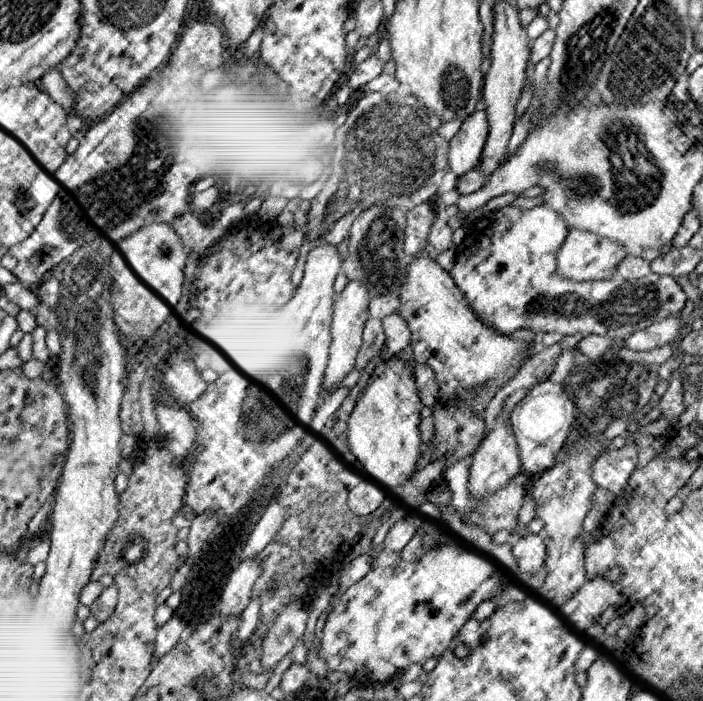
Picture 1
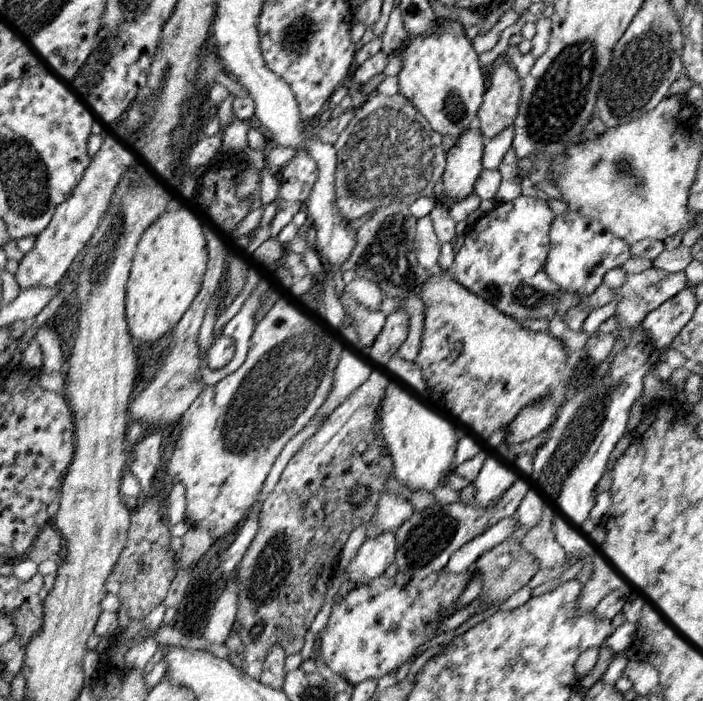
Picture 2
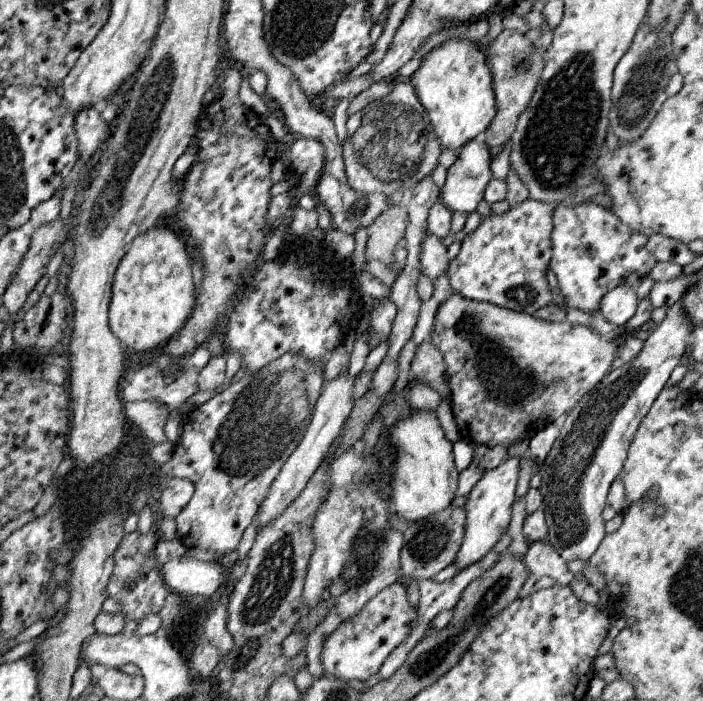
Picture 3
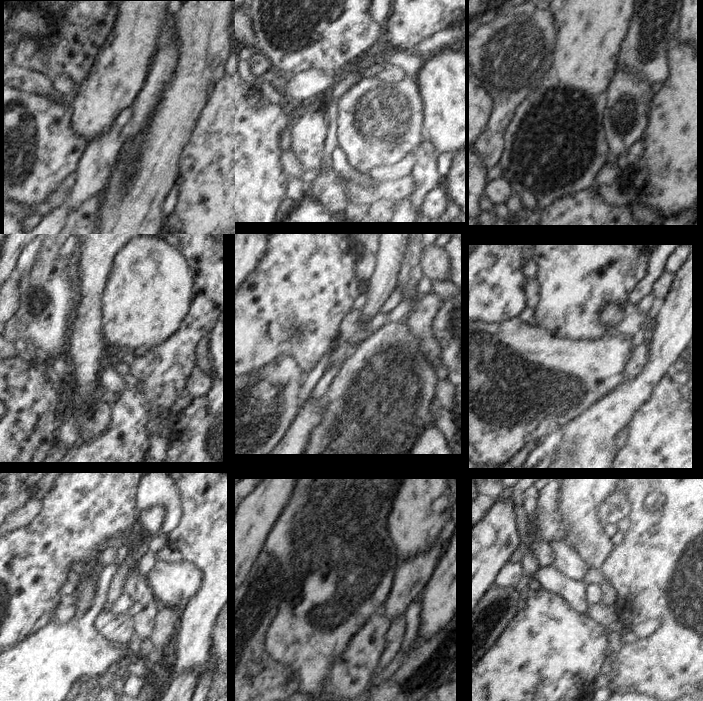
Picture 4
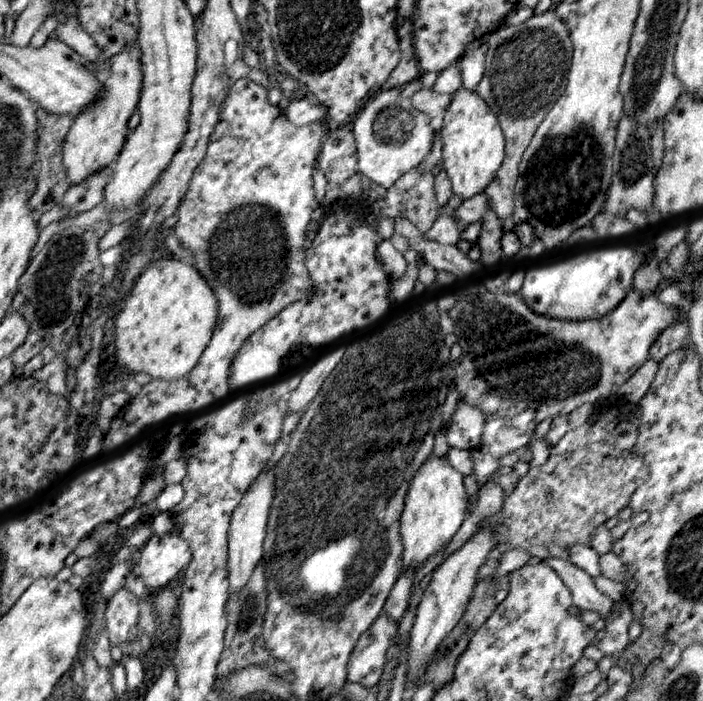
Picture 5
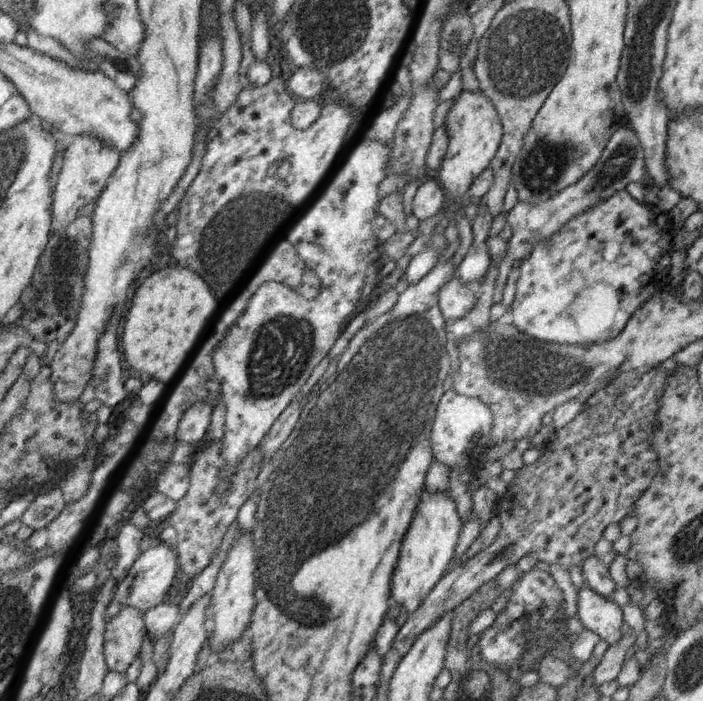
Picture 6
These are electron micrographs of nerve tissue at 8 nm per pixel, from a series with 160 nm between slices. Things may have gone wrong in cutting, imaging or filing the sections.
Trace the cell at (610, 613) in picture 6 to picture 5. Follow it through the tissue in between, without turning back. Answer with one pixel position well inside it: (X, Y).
(586, 595)

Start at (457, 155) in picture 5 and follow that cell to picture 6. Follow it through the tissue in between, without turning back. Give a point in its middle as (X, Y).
(475, 129)

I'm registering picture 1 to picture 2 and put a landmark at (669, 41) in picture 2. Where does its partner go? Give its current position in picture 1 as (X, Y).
(676, 37)

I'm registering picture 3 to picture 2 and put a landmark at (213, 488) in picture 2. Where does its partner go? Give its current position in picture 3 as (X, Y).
(213, 497)

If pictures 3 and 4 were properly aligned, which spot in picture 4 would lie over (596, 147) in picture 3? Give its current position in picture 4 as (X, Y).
(589, 138)

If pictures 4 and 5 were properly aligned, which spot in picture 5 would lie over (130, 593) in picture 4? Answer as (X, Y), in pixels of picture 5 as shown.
(130, 568)

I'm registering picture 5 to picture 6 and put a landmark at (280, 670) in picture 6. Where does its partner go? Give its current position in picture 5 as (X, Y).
(288, 667)

